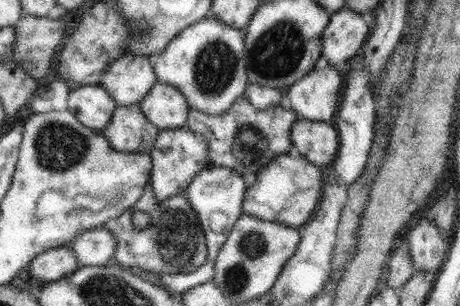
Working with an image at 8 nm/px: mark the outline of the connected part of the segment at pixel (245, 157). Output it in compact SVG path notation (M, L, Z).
M245 97L233 101L232 107L221 116L207 116L205 113L189 109L186 126L205 137L207 159L214 166L233 169L251 187L255 174L265 167L275 156L293 152L291 128L299 117L292 109L273 105L268 109L256 109Z

